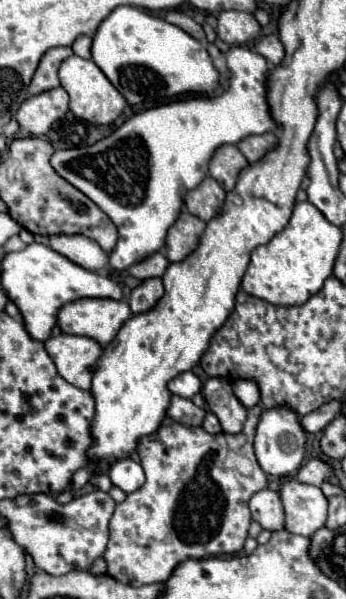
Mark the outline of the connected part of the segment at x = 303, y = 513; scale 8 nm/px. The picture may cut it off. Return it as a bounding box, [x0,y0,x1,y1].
[279,480,327,536]

